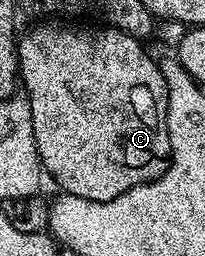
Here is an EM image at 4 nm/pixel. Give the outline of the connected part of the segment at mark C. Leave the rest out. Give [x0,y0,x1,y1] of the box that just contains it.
[16,23,172,201]

